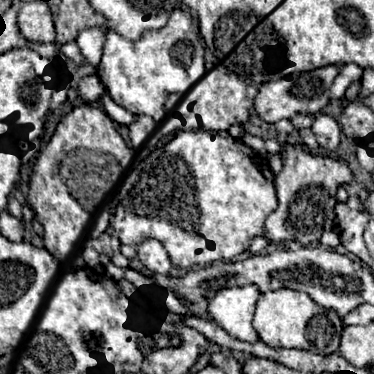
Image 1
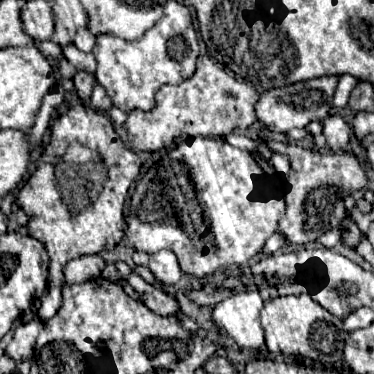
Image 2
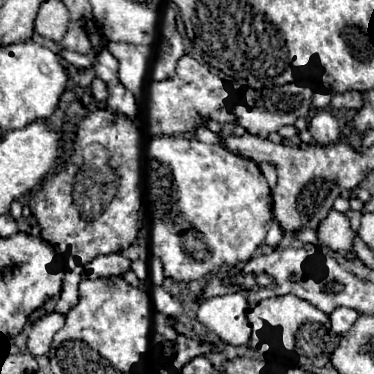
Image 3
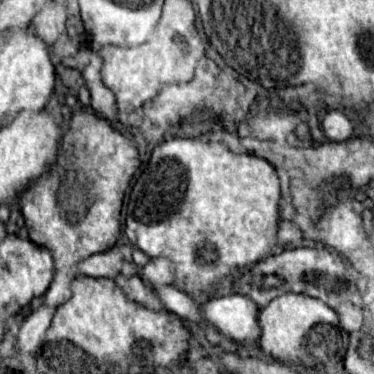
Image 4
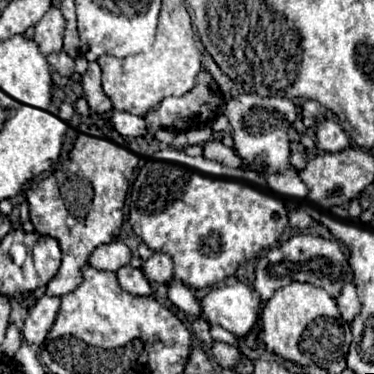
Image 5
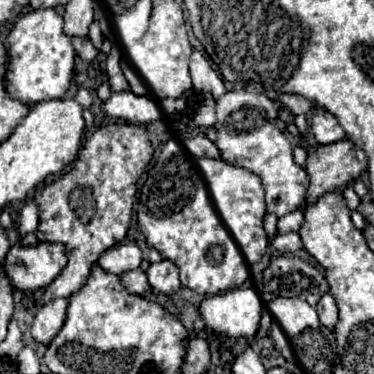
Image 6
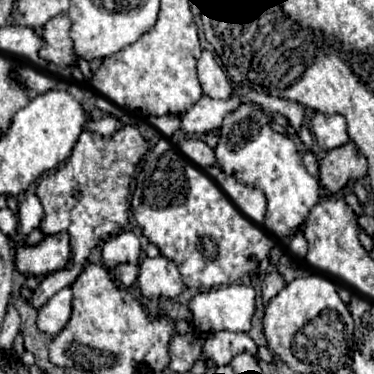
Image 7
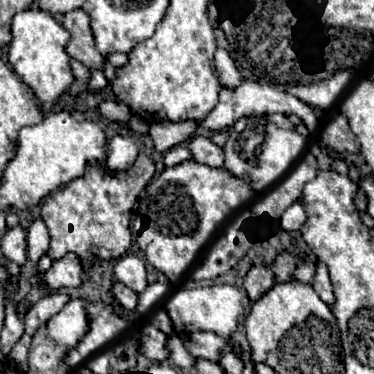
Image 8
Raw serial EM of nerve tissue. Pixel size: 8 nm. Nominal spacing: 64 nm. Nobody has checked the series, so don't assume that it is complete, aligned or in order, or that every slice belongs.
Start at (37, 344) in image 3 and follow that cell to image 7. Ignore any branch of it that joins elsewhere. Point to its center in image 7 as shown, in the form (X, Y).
(52, 319)

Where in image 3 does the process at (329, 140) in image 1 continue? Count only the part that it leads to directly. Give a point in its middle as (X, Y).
(325, 128)

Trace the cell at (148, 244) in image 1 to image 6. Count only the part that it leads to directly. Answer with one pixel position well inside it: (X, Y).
(164, 278)

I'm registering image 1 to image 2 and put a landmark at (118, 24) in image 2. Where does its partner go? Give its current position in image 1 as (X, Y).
(124, 28)

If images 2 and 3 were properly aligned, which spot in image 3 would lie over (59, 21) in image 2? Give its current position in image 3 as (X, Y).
(68, 21)

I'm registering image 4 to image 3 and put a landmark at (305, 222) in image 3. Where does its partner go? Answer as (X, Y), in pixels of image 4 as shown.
(316, 222)

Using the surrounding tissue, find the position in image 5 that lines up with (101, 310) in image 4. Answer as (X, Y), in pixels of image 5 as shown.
(104, 304)

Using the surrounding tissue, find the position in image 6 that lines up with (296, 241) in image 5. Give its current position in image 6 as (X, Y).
(278, 260)

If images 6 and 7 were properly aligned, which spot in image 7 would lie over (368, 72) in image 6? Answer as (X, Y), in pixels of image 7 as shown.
(368, 80)

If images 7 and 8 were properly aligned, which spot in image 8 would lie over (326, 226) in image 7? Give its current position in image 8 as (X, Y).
(324, 197)

